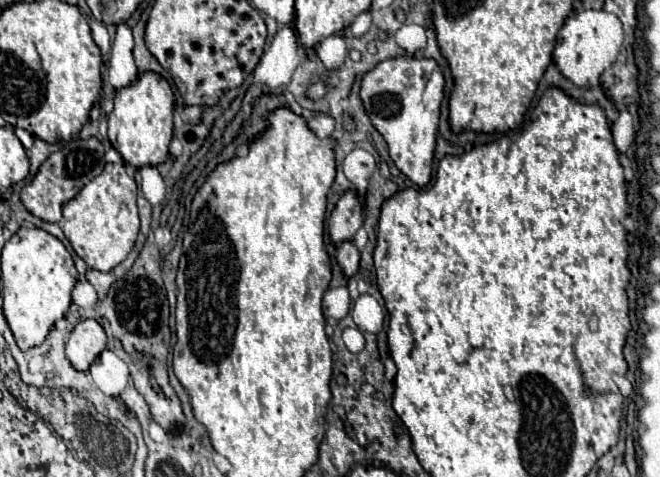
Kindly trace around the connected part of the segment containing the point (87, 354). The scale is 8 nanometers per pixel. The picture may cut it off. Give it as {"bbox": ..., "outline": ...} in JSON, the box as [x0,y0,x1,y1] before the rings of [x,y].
{"bbox":[65,319,107,371],"outline":[[[83,319],[73,327],[69,341],[65,345],[65,353],[75,369],[85,371],[105,347],[107,335],[103,327],[95,319]]]}

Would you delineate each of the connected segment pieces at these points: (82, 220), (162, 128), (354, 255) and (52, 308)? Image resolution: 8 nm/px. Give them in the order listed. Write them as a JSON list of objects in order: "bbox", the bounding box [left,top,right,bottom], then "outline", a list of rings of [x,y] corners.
[{"bbox":[63,163,139,271],"outline":[[[109,163],[101,175],[89,181],[79,191],[79,195],[63,207],[63,231],[69,243],[73,245],[75,253],[93,269],[111,271],[129,255],[139,233],[139,213],[137,213],[137,183],[131,175],[127,175],[125,163]]]},{"bbox":[109,73,173,167],"outline":[[[139,73],[135,83],[117,89],[115,109],[109,113],[109,141],[121,153],[125,163],[143,167],[159,165],[167,159],[169,143],[173,139],[173,91],[169,81],[159,73]]]},{"bbox":[337,241,361,277],"outline":[[[343,241],[343,243],[339,245],[339,249],[337,249],[337,261],[339,261],[339,265],[343,267],[343,271],[345,271],[347,277],[357,271],[357,267],[359,267],[359,257],[361,257],[361,251],[359,251],[359,247],[355,245],[355,241]]]},{"bbox":[3,229,77,349],"outline":[[[21,229],[3,247],[3,313],[15,335],[19,349],[43,343],[53,323],[63,317],[71,305],[71,289],[77,281],[77,269],[67,247],[43,229]]]}]

